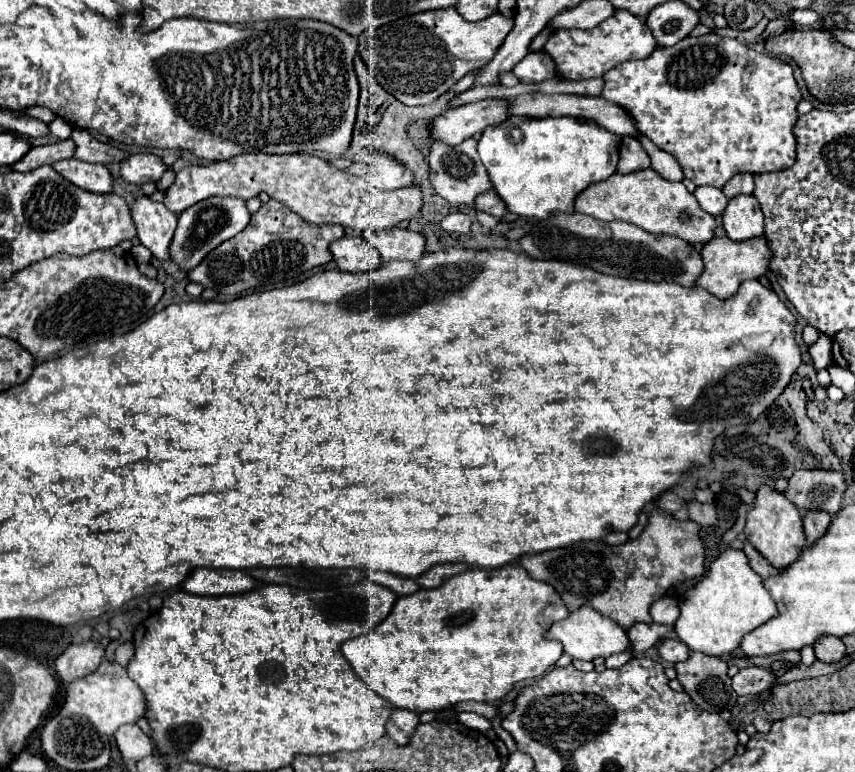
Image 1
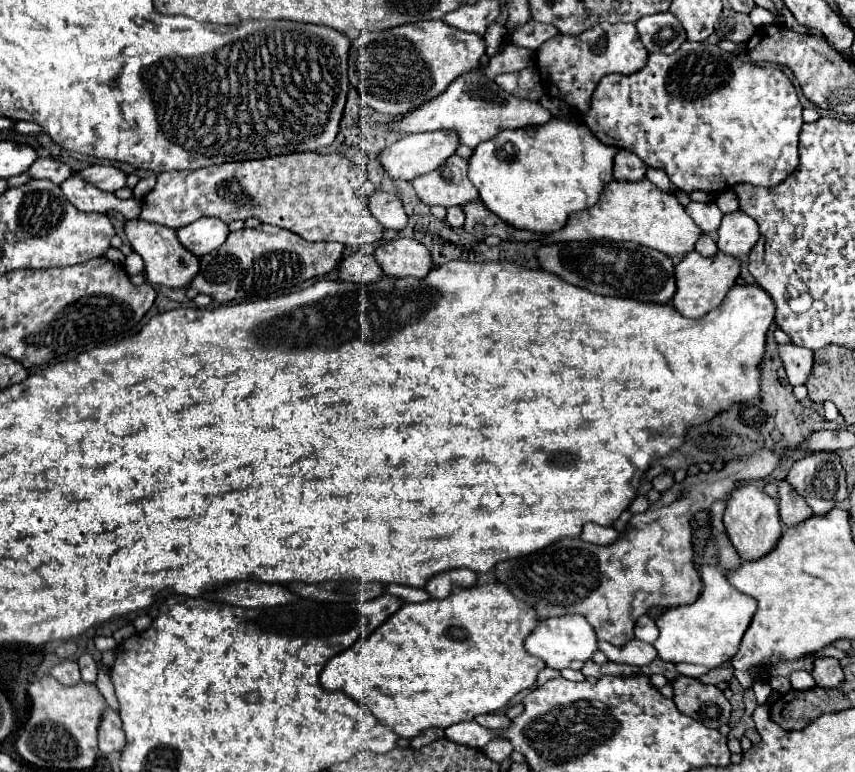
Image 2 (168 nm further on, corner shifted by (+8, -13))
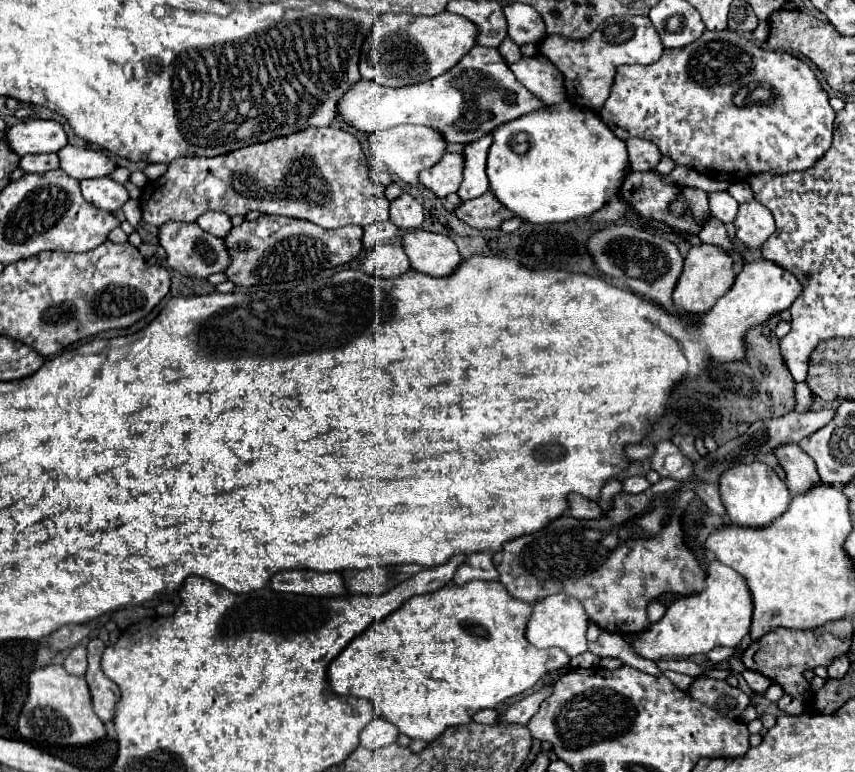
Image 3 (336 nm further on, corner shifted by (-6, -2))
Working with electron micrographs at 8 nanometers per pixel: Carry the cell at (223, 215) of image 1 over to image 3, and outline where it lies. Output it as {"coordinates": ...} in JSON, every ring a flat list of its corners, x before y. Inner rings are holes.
{"coordinates":[[205,212,203,216,199,216,197,224,205,232,209,232,213,236,219,236,219,238,225,238,229,234,229,230,231,230,231,220,223,212]]}

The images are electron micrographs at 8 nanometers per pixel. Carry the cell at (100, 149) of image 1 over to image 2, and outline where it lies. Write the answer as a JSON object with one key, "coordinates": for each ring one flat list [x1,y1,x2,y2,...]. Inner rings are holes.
{"coordinates":[[47,157,47,159,37,159,31,165,29,173,31,173,33,179,49,179,49,181,53,181,53,183,59,185,69,175,73,175,73,169,67,163,63,163,63,161,57,161,57,159]]}

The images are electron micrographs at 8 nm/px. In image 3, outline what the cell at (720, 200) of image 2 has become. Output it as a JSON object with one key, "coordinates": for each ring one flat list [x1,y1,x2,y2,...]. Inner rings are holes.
{"coordinates":[[733,182,733,184,727,188,727,192,729,192,739,204,753,200,753,190,751,190,751,186,749,186,747,182]]}

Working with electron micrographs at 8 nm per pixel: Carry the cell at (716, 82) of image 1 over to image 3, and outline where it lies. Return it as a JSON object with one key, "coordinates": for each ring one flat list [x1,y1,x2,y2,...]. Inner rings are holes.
{"coordinates":[[705,30,699,40,693,44,679,48,679,50,663,50,663,56,649,66,641,64,631,64,631,66,619,66,615,74,615,82,611,86,611,94,607,102,603,104,603,110,599,110,599,116,611,130,623,130,625,138,627,136,637,136,643,140,651,140,663,156,669,156,675,164,683,164,687,168,699,170,701,174,707,174,711,178,719,180,745,180,751,174,761,174,761,172,771,172,771,174,787,174,793,170,807,170,811,168,829,148,831,148,831,138,833,138,833,120,835,120,835,110,829,104,827,92,821,88,817,76,813,70,797,56,789,52,779,52,779,50,763,50,759,48,753,40,743,38,731,30,721,30,721,32,709,32]]}

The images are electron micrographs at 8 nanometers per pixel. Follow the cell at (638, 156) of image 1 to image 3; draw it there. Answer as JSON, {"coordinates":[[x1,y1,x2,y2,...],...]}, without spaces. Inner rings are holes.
{"coordinates":[[629,138,625,144,627,144,627,152,629,152,631,170,637,170,637,172,655,170,655,166,661,160,661,154,653,146,653,142,639,140,639,138]]}

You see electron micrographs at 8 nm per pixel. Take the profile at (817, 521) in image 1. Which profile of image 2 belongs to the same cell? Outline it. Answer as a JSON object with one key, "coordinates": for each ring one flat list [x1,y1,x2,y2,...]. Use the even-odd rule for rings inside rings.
{"coordinates":[[779,481,779,513,785,527,793,527,801,521,807,521,813,511,805,503,803,497,799,497,787,481]]}

